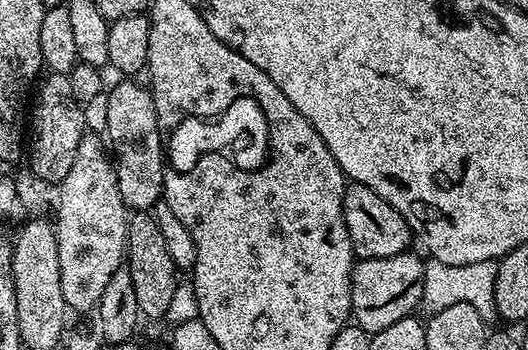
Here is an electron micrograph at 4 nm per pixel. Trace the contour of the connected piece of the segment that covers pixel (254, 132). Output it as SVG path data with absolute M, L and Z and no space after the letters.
M252 97L234 100L223 113L214 118L189 117L182 120L168 134L165 151L170 168L189 169L199 153L229 153L230 158L243 170L262 168L270 154L268 123L264 112Z

